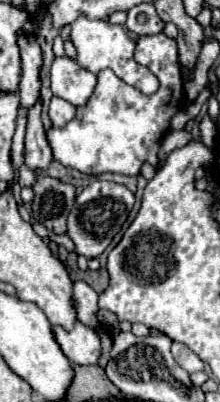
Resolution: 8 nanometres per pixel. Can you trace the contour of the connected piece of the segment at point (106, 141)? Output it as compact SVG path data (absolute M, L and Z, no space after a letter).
M164 33L138 37L136 61L158 77L160 89L154 95L144 95L116 77L114 71L100 71L98 85L84 109L78 109L76 117L64 129L50 129L46 135L54 159L64 167L72 167L86 175L120 173L128 177L138 175L144 163L154 165L156 171L162 167L162 159L158 157L162 137L170 131L172 117L188 105L176 39Z

